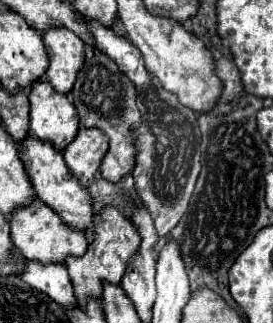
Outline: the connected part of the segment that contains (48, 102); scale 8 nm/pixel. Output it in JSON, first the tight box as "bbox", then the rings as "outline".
{"bbox":[30,81,80,149],"outline":[[[36,81],[30,89],[30,131],[64,149],[78,133],[80,121],[70,97],[58,93],[48,81]]]}

